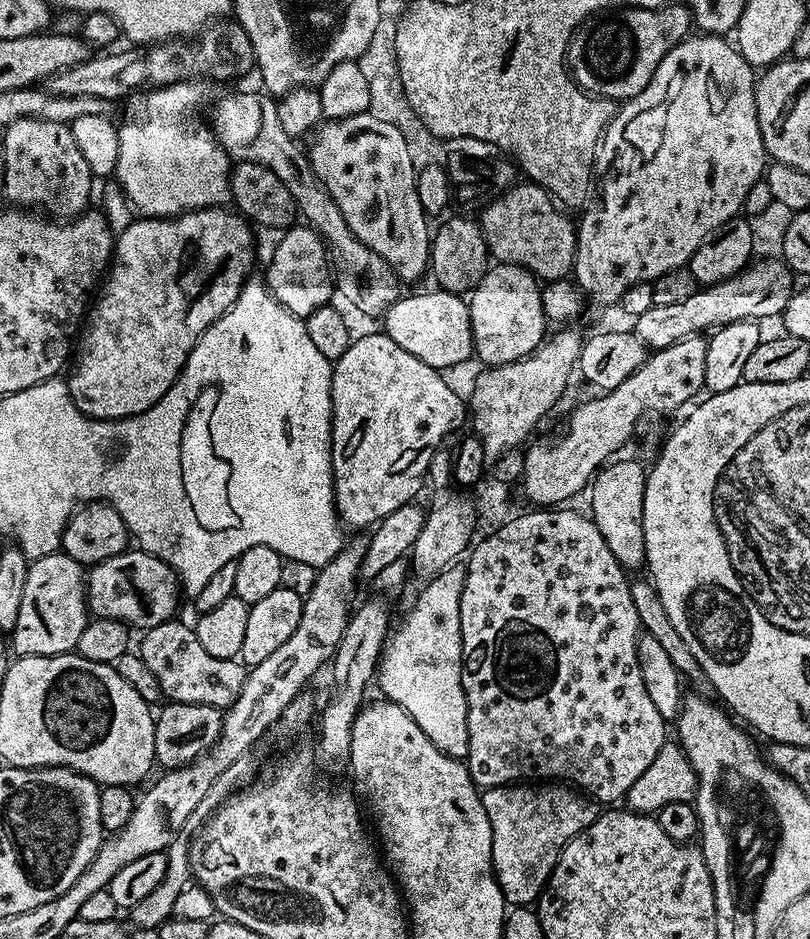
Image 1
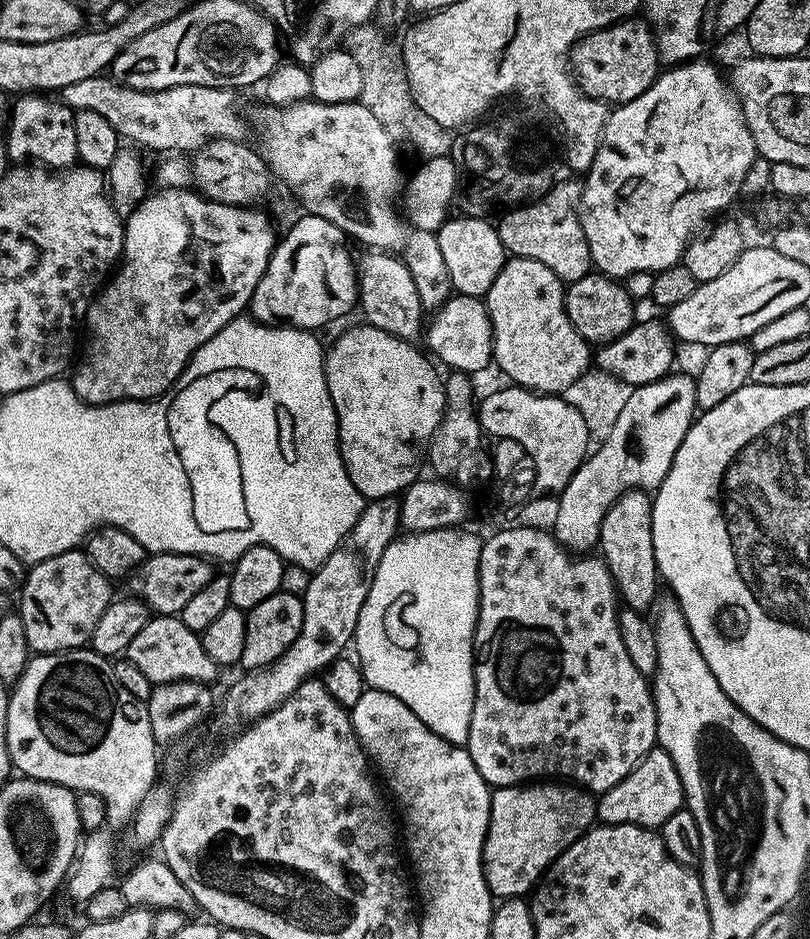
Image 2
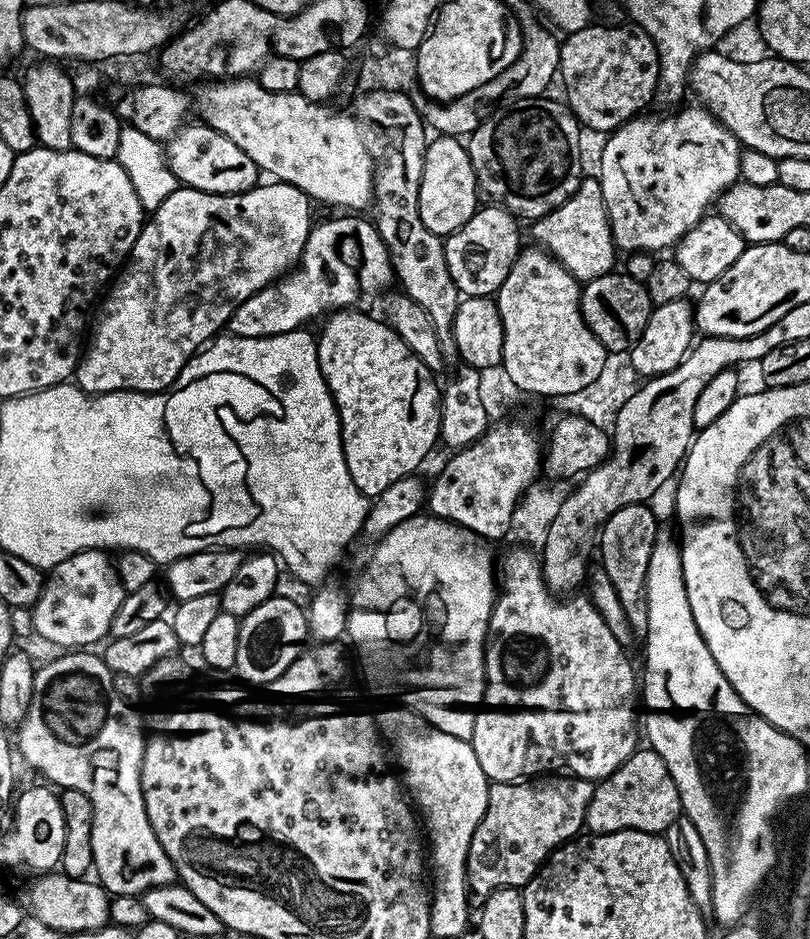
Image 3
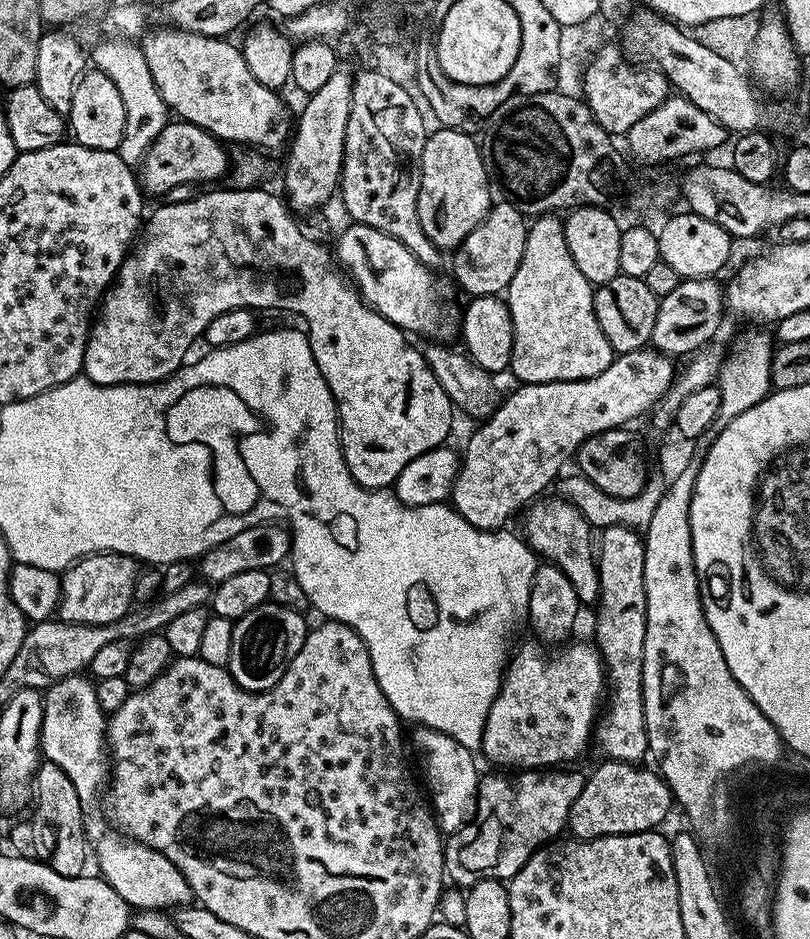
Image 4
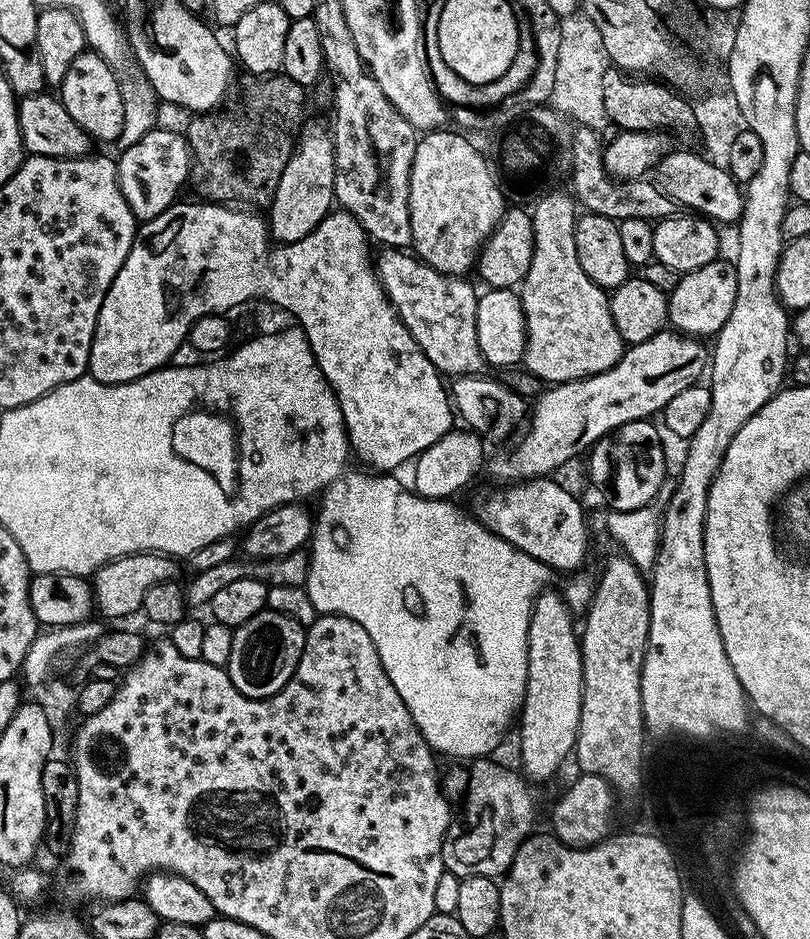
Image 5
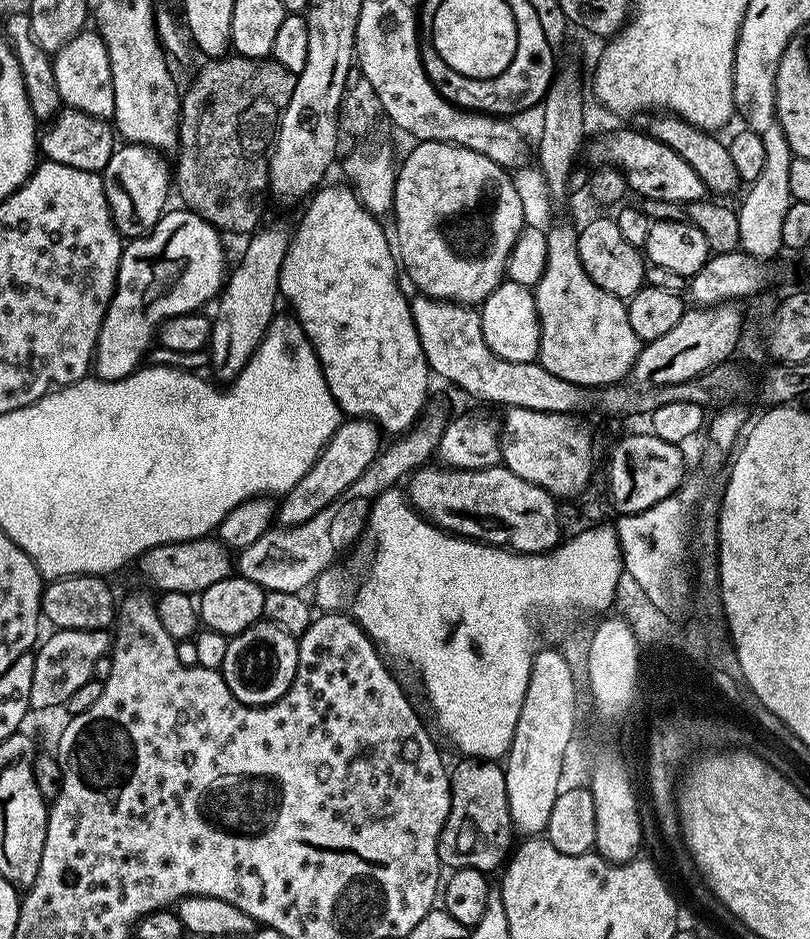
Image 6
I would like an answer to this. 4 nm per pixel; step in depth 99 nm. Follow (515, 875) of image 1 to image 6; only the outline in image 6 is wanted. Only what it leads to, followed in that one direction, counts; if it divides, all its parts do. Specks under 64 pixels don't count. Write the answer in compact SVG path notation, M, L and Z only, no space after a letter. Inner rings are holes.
M460 758L450 772L450 814L440 831L438 858L445 869L473 868L485 874L499 869L513 847L514 829L506 802L503 767L494 760ZM509 847L509 848L508 848Z

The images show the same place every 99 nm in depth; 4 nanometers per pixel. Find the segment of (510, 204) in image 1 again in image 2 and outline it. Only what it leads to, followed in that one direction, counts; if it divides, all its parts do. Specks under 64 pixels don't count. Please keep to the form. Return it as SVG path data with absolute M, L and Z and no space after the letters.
M561 179L540 199L505 211L501 215L504 217L498 220L505 253L542 262L542 266L550 266L550 270L565 282L589 275L592 268L582 219L584 189L581 181L576 180Z

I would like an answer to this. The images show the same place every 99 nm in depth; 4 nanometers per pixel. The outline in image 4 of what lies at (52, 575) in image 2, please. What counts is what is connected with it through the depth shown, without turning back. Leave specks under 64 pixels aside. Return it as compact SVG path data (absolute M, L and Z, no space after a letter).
M95 552L93 556L84 556L63 573L60 582L62 594L58 609L59 619L65 620L67 624L89 624L90 626L118 622L118 618L122 618L133 607L137 575L138 561L133 556L117 552Z

